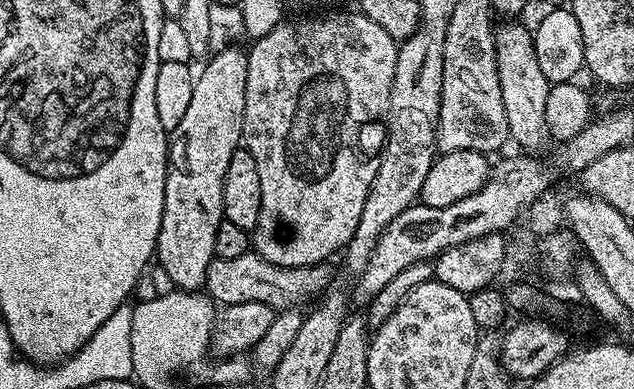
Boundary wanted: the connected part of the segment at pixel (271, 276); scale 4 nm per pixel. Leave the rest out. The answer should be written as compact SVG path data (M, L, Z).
M255 252L231 260L215 257L210 268L206 268L203 289L213 303L221 307L257 302L279 312L289 310L292 306L303 307L304 302L311 303L325 294L337 281L336 270L332 265L331 261L326 261L319 262L317 266L275 266L273 262L267 262L263 256Z

